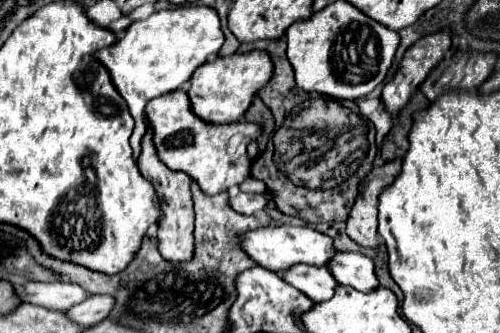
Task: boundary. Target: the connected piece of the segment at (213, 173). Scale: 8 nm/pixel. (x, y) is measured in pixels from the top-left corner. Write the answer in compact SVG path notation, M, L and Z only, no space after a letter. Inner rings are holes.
M175 90L173 94L163 94L161 98L153 98L145 106L145 118L153 128L153 144L157 150L159 160L171 168L189 174L205 194L225 192L231 186L239 186L249 178L249 164L247 158L247 140L253 140L261 134L261 128L251 122L235 122L235 124L207 124L199 120L191 112L189 98L183 90ZM233 134L243 134L245 142L239 146L235 154L227 154L225 144Z

